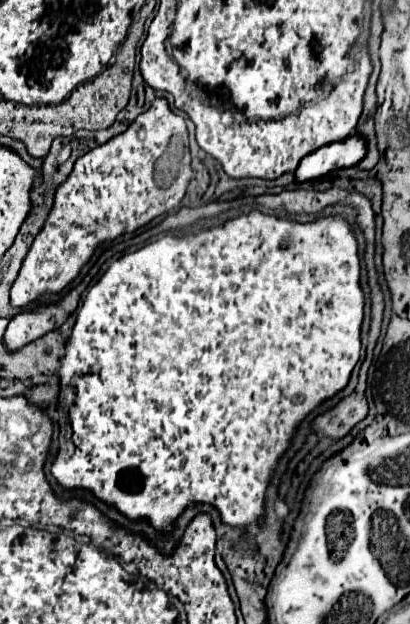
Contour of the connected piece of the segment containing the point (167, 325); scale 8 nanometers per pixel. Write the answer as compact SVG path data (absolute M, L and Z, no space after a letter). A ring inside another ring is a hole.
M252 212L234 218L224 226L202 230L196 236L176 238L166 234L160 240L112 262L106 274L88 288L84 306L78 310L78 320L68 340L68 350L64 352L64 358L60 358L61 394L68 384L76 386L76 404L64 414L67 417L64 419L70 421L74 448L65 448L66 440L60 431L59 451L52 462L52 476L68 490L92 490L96 498L114 504L132 520L148 518L156 530L170 530L178 514L190 502L214 504L222 514L222 522L232 526L242 528L250 522L260 522L260 516L264 514L264 490L278 458L288 448L296 426L322 400L334 396L348 384L350 372L360 358L364 296L358 280L360 260L356 238L348 222L338 216L320 218L310 224L296 224ZM94 364L98 366L98 372L90 372ZM76 374L80 374L78 380L74 380Z

